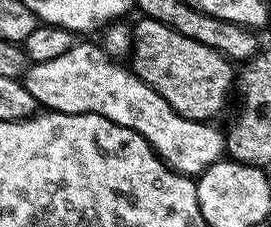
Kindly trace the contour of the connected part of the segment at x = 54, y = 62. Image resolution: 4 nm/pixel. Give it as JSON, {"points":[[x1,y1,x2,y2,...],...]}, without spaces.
{"points":[[76,43,72,49,65,51,58,59,49,59,49,63,34,63,24,72,21,80,23,86,33,95,33,99,44,110,65,113,92,113,117,123,121,127,129,127,148,141,155,149,155,154,176,173,184,173,192,179,198,178,213,163,221,160,225,153,225,137,214,129,214,124,205,121,185,119,158,94,153,86,144,83,126,64,112,58,98,44,83,45]]}

